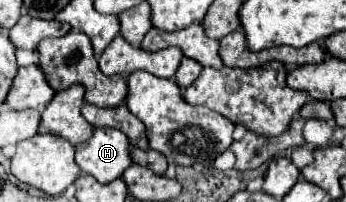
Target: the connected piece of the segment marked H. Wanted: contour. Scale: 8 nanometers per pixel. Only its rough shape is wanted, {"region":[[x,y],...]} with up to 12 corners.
{"region":[[115,128],[93,130],[75,146],[83,174],[101,184],[133,164]]}

